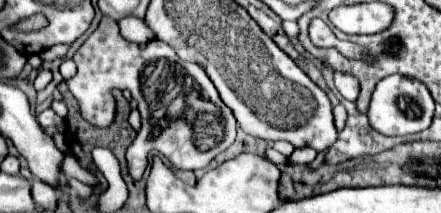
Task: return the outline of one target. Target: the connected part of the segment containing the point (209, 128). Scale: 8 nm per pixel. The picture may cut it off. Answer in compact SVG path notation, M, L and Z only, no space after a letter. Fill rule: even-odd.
M102 17L98 29L74 53L74 61L78 73L66 83L78 99L84 119L92 125L106 127L114 121L116 101L108 89L128 89L138 101L142 129L126 153L128 171L134 179L142 179L150 165L150 155L154 153L164 155L174 169L194 171L208 167L208 163L218 153L226 151L236 139L236 119L222 103L206 71L196 63L182 61L170 45L158 39L150 41L148 47L142 49L136 43L122 39L116 21ZM172 103L176 103L176 109L172 109Z

